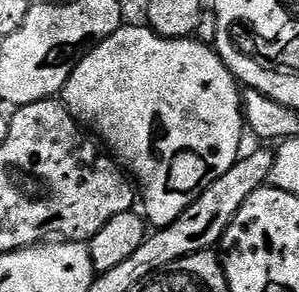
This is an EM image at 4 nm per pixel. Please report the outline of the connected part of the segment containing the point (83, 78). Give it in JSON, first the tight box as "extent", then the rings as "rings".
{"extent":[63,25,247,229],"rings":[[[122,25],[115,34],[104,39],[99,46],[83,56],[77,62],[77,68],[71,73],[71,77],[65,82],[63,92],[65,106],[68,107],[74,119],[88,128],[102,144],[109,143],[110,148],[108,147],[108,150],[124,164],[128,174],[139,184],[139,195],[143,203],[145,199],[144,218],[157,229],[171,225],[171,221],[175,221],[175,217],[179,217],[179,213],[183,213],[183,209],[187,209],[191,205],[191,201],[195,201],[197,196],[207,189],[207,185],[211,185],[219,177],[223,177],[223,173],[227,173],[227,169],[231,169],[231,165],[237,163],[243,151],[241,134],[244,136],[247,128],[245,117],[241,113],[242,88],[227,69],[225,62],[217,55],[216,50],[210,44],[208,47],[205,43],[196,43],[197,41],[193,37],[164,39],[148,25]]]}

